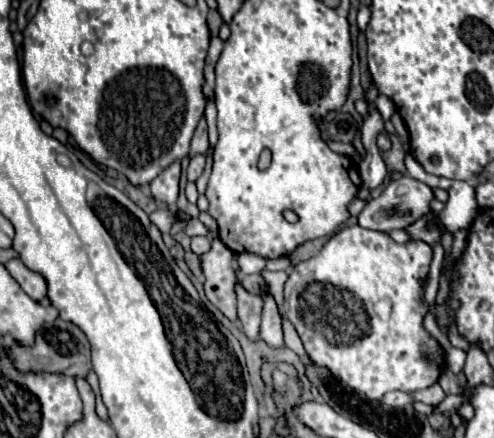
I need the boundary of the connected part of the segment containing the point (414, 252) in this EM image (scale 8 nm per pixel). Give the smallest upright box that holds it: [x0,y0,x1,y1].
[284,224,460,401]

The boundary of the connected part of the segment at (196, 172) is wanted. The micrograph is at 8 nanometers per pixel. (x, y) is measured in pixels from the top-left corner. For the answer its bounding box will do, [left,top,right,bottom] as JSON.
[188,154,204,182]

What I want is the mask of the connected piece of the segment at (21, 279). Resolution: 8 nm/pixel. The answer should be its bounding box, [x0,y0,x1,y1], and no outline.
[6,258,48,302]

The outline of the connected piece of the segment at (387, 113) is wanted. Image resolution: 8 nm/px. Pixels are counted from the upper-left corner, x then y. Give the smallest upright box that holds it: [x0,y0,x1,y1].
[375,94,395,122]

